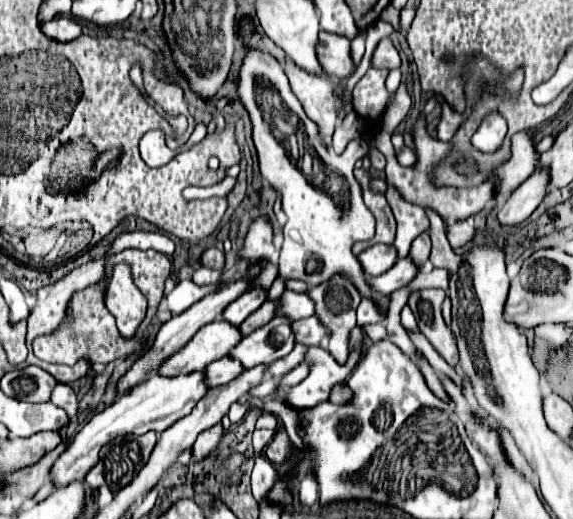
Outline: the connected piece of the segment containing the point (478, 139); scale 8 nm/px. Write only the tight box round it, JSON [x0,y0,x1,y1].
[472,113,506,153]

